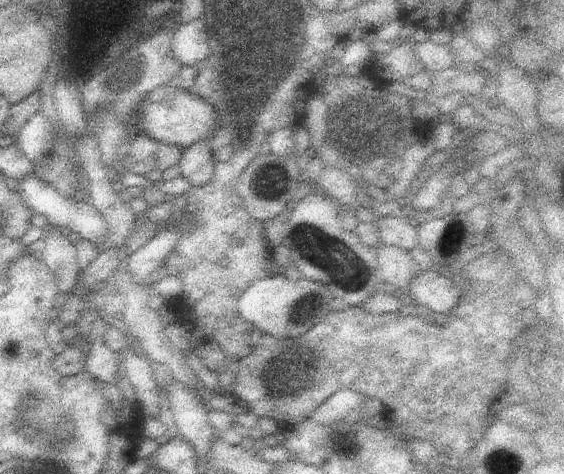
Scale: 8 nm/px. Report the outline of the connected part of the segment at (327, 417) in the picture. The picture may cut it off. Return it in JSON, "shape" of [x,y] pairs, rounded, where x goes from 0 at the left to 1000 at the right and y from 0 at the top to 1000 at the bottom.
{"shape":[[[605,821],[569,850],[550,884],[564,899],[590,899],[610,888],[617,888],[621,897],[635,892],[642,880],[638,867],[645,840],[631,825]]]}

